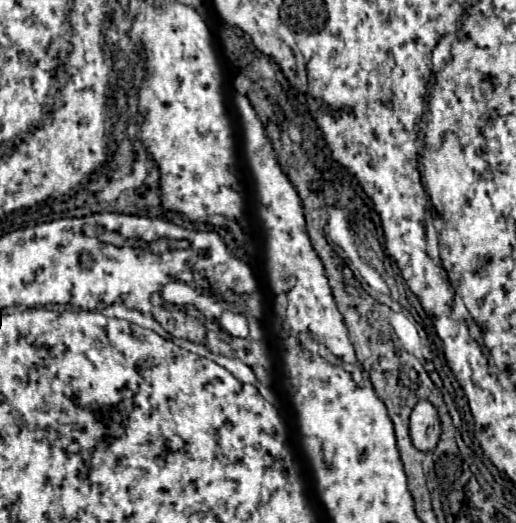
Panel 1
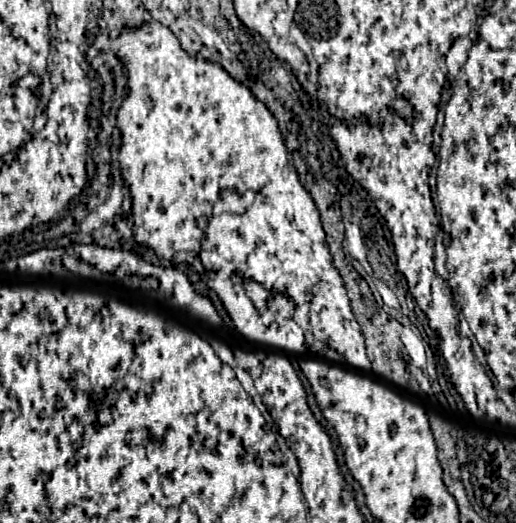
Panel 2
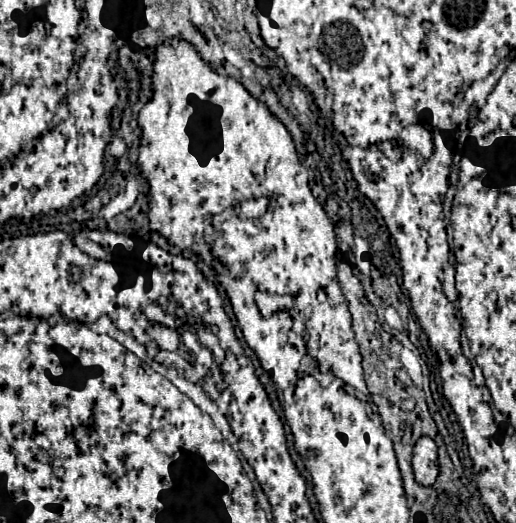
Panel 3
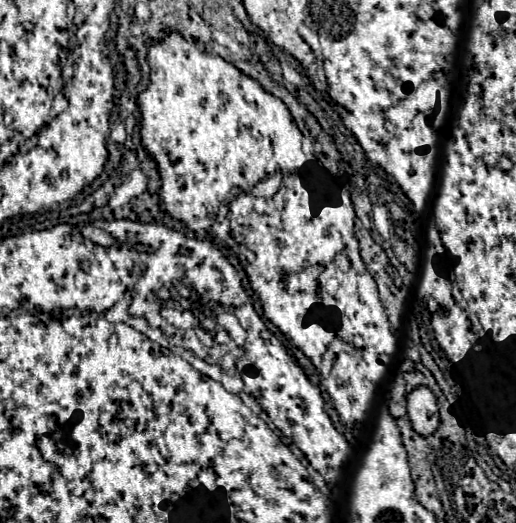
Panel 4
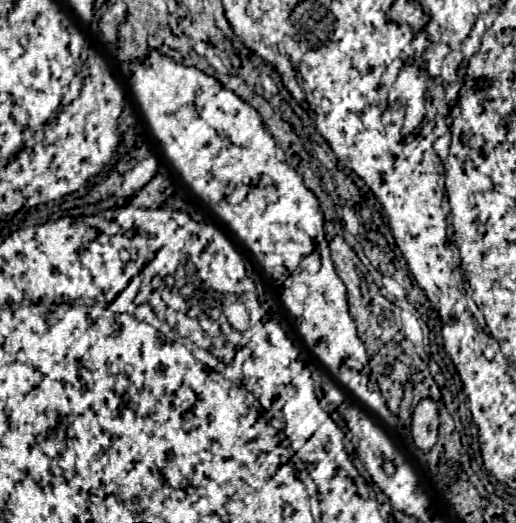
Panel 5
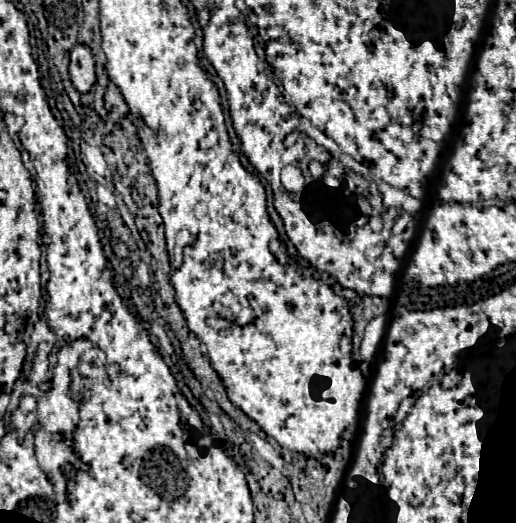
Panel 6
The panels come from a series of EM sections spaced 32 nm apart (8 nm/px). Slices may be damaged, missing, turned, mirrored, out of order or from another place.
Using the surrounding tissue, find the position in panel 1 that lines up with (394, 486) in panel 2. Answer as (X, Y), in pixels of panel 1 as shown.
(363, 510)

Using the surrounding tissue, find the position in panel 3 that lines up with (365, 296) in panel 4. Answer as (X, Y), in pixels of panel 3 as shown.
(339, 326)

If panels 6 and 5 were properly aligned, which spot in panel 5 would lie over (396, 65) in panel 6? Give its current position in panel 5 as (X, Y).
(146, 445)

